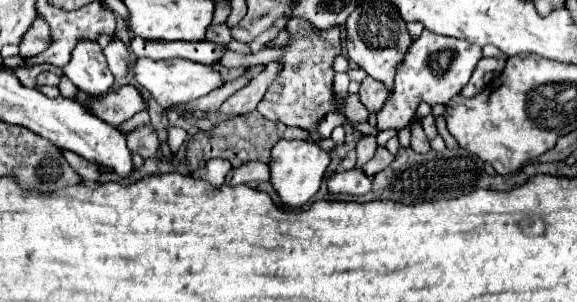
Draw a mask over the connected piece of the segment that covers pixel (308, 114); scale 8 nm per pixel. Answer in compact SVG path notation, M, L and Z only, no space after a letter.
M292 18L286 26L292 36L290 44L284 46L284 56L280 58L282 70L276 74L272 84L268 86L266 96L258 104L258 112L268 120L282 122L288 126L298 126L310 132L310 140L320 140L318 122L322 120L322 112L334 112L336 96L334 96L334 70L332 60L342 52L340 44L340 28L332 26L328 30L318 30L304 18Z

